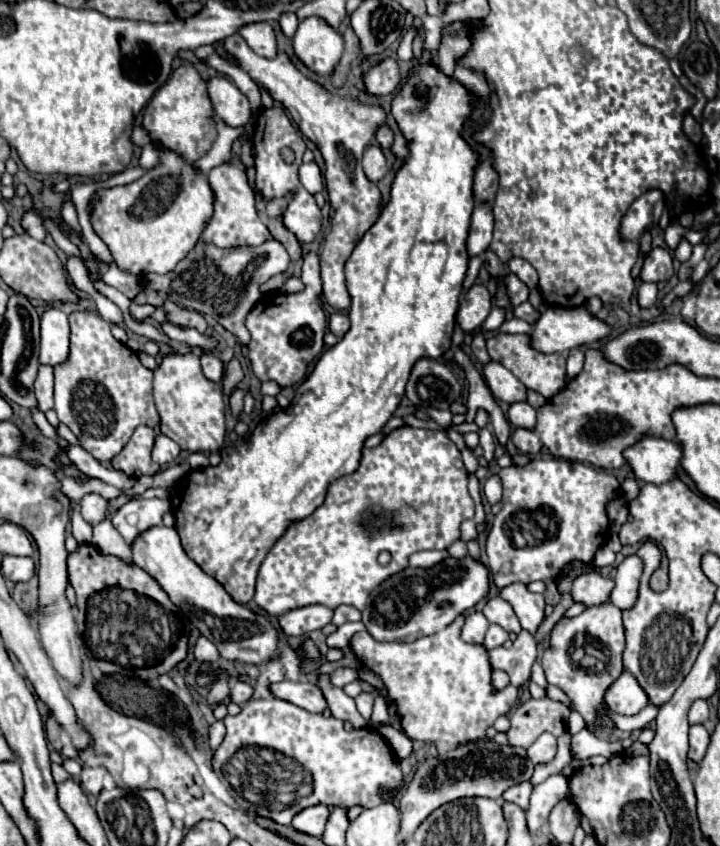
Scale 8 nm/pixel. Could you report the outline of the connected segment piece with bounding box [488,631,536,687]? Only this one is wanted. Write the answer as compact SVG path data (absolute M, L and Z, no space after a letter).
M520 631L518 639L512 643L510 649L504 647L490 649L488 657L494 669L508 673L510 683L514 687L524 687L528 683L532 663L536 661L536 641L530 633Z

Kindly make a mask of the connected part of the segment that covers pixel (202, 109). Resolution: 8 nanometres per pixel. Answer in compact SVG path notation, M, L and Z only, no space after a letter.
M182 65L154 93L152 101L144 109L142 125L148 129L156 147L176 149L178 153L184 153L188 161L200 159L210 149L216 137L216 123L212 121L212 105L204 89L206 81L196 73L196 69L192 65Z

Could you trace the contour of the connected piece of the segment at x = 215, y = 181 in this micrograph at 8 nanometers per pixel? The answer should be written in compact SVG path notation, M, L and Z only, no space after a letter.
M226 163L226 165L214 167L208 173L208 181L214 189L216 203L214 203L214 215L202 233L202 243L212 243L216 247L226 249L226 247L254 247L254 245L260 245L266 239L270 239L268 227L258 217L256 195L248 183L244 165Z

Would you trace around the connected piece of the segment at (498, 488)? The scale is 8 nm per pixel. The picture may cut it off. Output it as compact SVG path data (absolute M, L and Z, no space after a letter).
M490 475L484 483L484 497L490 505L496 505L500 499L502 499L502 483L500 483L500 477L498 475Z

